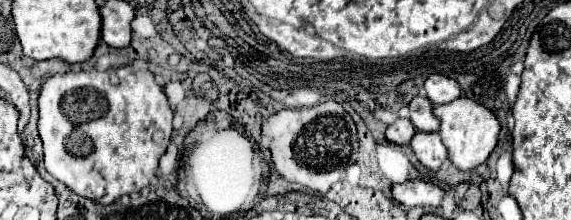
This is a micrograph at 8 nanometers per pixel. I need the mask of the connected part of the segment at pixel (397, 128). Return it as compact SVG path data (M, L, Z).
M396 119L392 125L388 125L386 129L386 139L398 145L406 145L410 143L410 139L414 137L414 125L410 119Z

